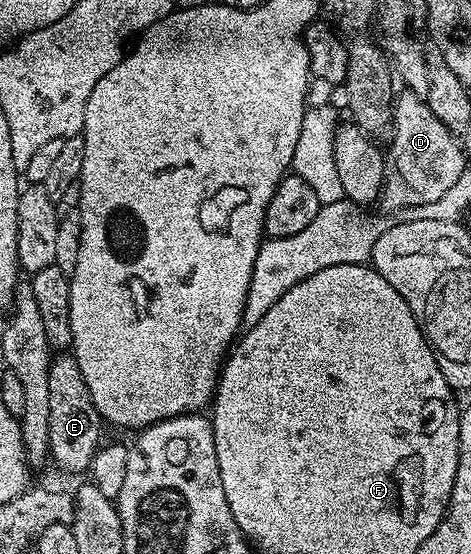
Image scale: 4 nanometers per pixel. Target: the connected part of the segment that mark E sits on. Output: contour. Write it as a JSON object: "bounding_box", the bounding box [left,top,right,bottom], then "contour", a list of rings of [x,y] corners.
{"bounding_box":[49,351,101,473],"contour":[[[63,351],[52,356],[49,367],[49,457],[59,469],[67,473],[79,473],[90,470],[93,455],[99,449],[99,425],[101,418],[97,407],[93,407],[93,395],[89,395],[89,386],[77,359],[70,352]]]}

